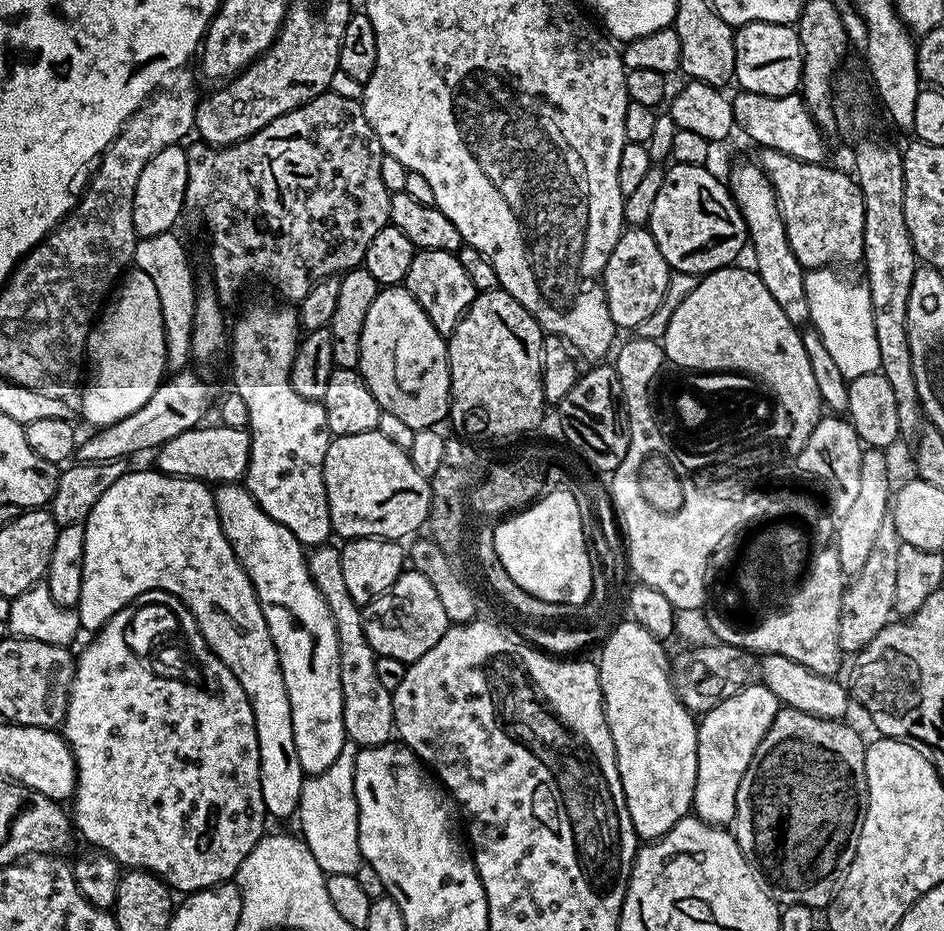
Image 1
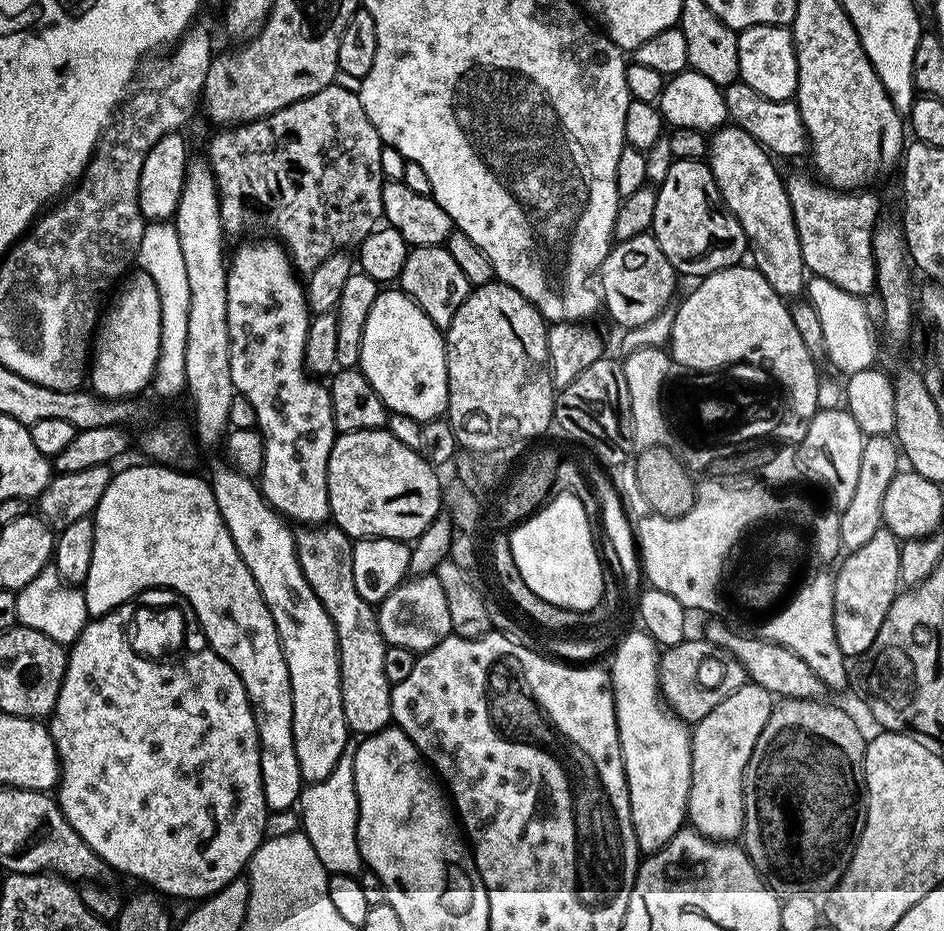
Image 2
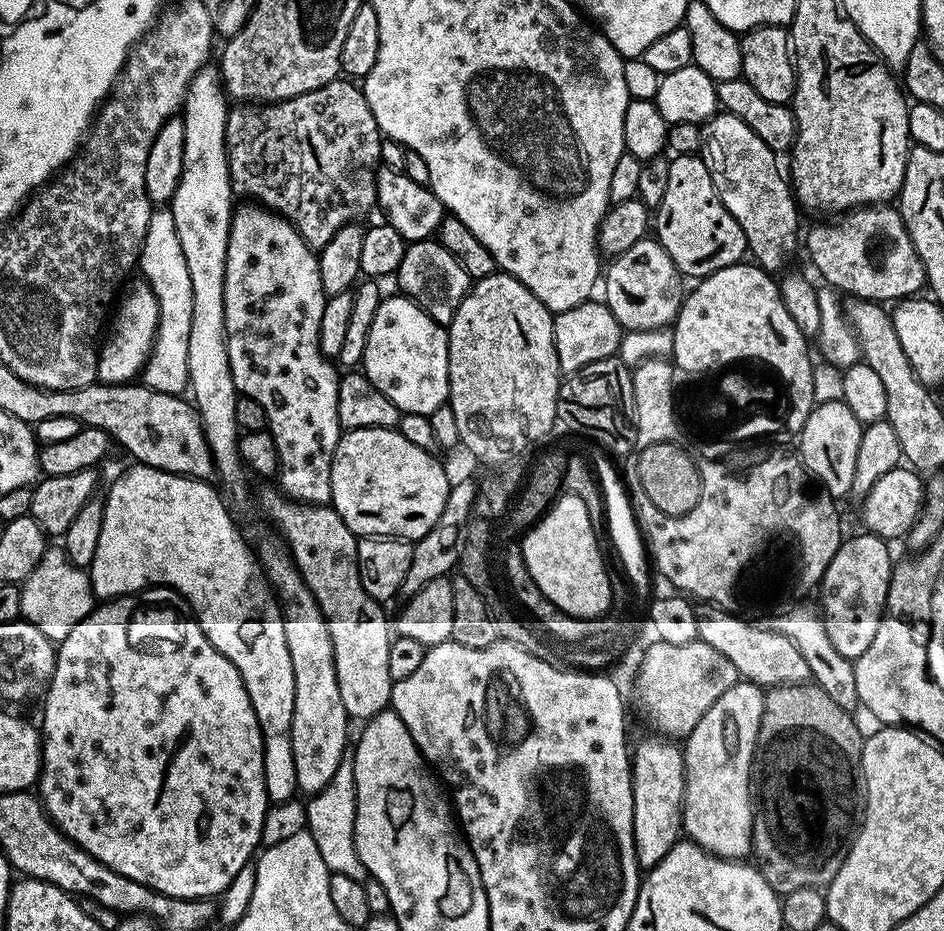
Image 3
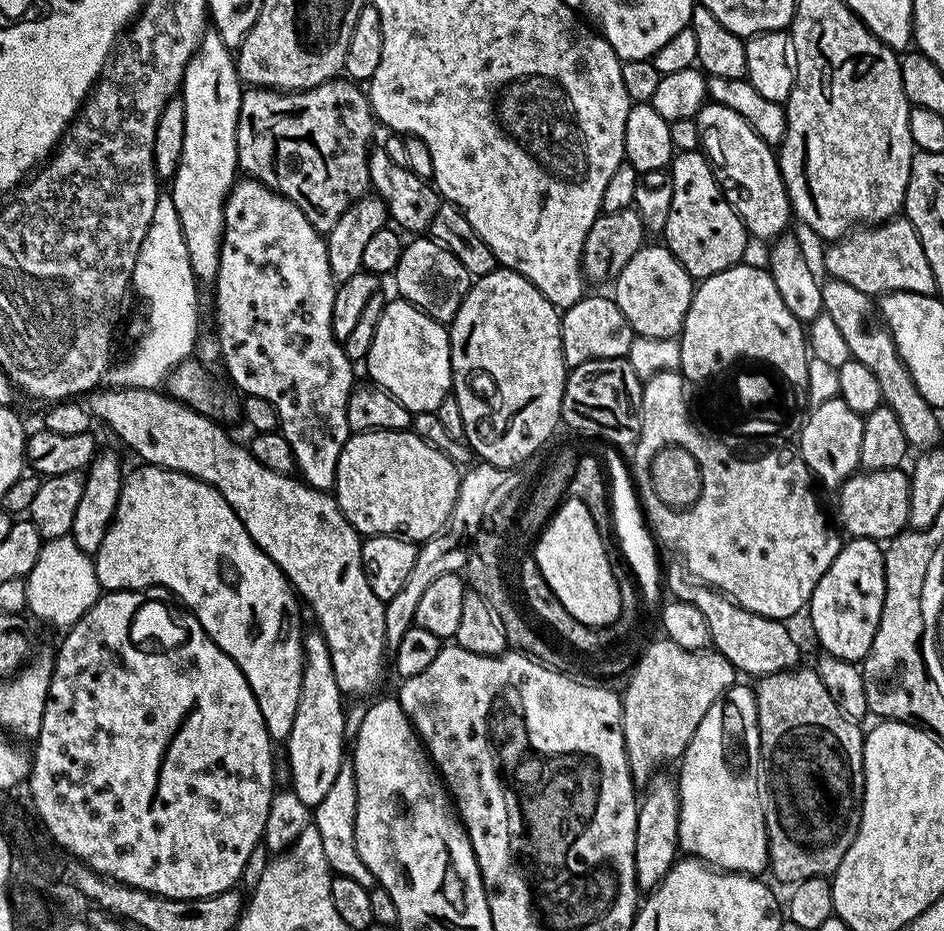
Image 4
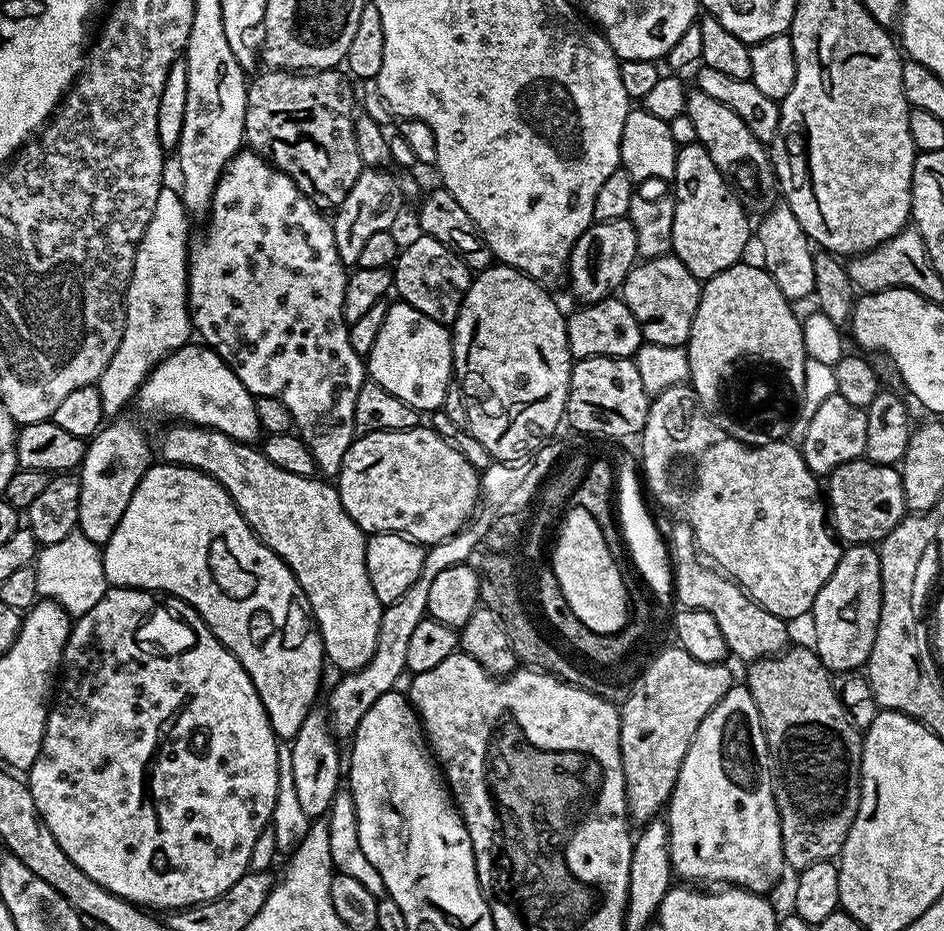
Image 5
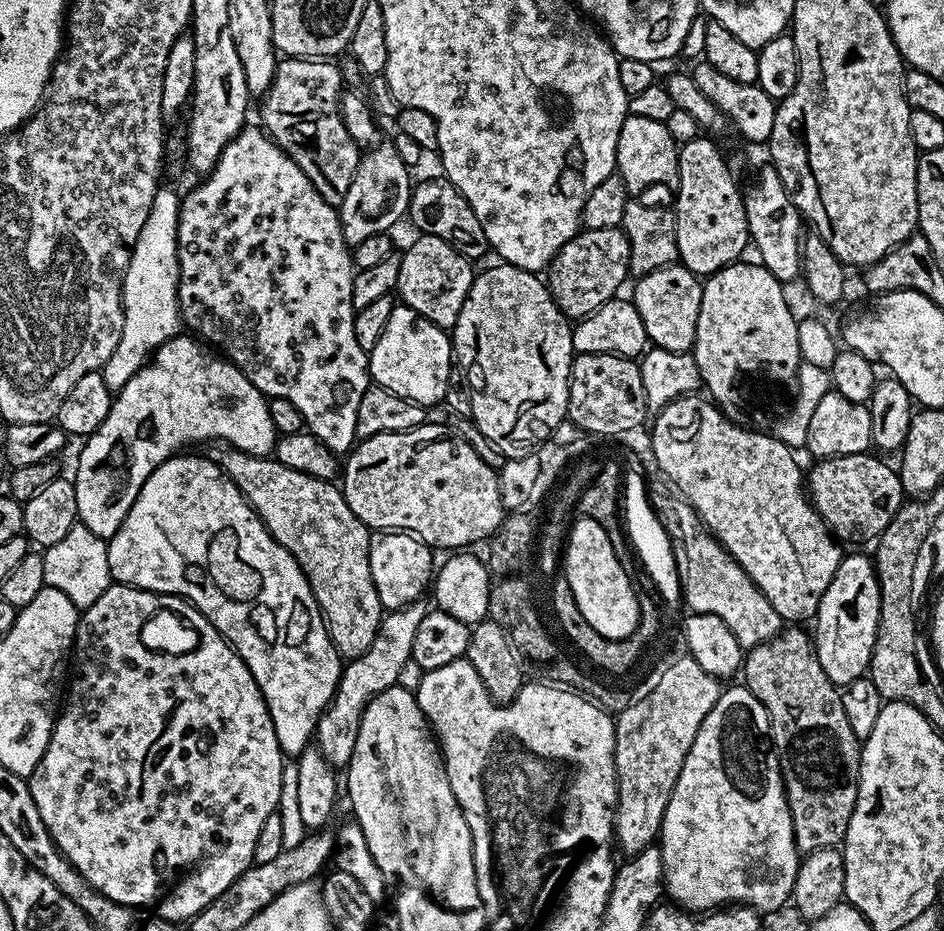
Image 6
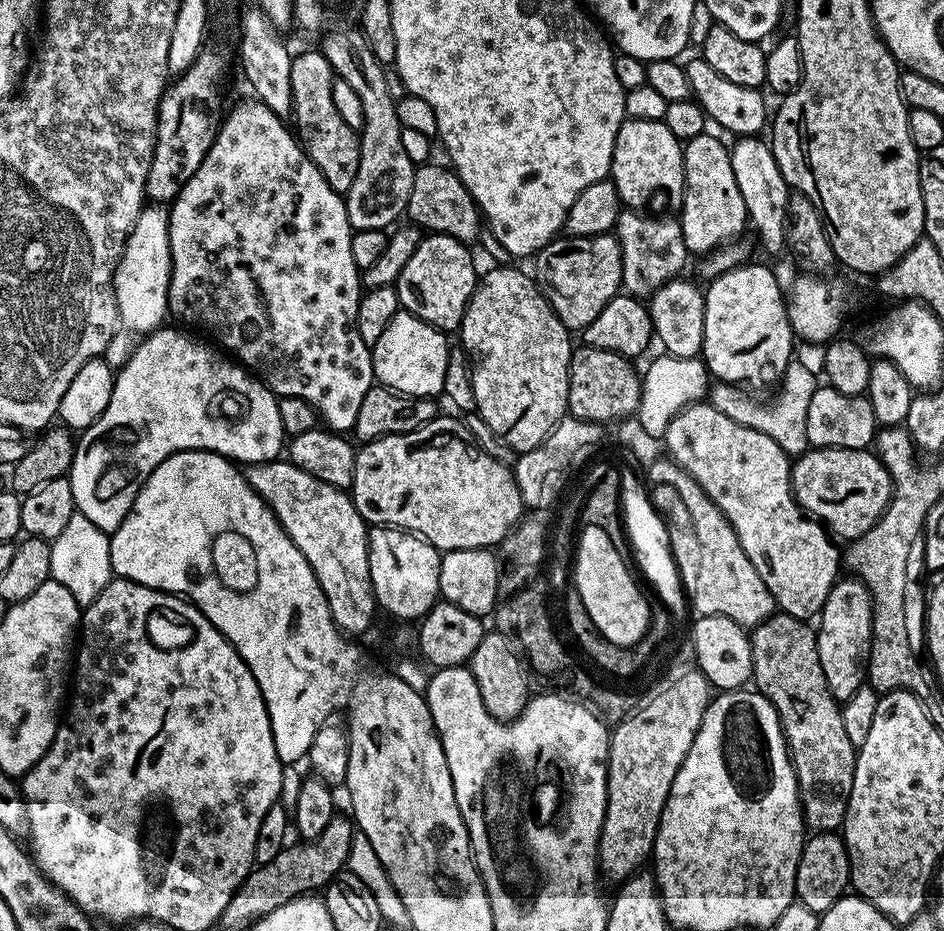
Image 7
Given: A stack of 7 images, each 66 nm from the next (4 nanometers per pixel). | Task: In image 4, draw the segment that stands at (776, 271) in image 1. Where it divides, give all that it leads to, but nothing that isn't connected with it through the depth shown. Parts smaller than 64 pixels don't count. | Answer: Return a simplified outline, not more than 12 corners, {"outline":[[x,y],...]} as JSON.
{"outline":[[730,106],[694,119],[699,151],[749,237],[794,213],[773,145]]}

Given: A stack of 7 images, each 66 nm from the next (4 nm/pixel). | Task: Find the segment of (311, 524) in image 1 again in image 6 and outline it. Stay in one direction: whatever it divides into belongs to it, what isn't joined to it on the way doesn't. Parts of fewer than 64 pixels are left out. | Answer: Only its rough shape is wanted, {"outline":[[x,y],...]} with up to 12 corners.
{"outline":[[245,126],[180,201],[179,314],[331,452],[368,353],[340,213]]}

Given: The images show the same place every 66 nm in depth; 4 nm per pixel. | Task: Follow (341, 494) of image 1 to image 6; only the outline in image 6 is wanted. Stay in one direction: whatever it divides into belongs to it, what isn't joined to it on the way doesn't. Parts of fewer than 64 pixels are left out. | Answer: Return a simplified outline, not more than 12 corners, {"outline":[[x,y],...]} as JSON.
{"outline":[[447,424],[360,440],[342,491],[369,529],[487,541],[497,469]]}

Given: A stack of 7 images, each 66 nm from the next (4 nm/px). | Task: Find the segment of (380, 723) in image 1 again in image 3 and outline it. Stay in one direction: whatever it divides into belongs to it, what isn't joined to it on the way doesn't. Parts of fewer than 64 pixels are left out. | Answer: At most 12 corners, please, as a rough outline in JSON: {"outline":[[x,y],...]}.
{"outline":[[275,487],[276,523],[320,607],[342,706],[392,703],[390,616],[362,590],[358,537],[336,509]]}

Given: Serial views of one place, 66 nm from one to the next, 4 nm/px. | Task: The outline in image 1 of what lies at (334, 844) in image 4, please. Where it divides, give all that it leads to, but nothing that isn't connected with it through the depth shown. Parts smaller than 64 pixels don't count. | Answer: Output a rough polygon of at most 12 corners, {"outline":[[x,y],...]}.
{"outline":[[357,745],[300,785],[299,835],[328,876],[362,863]]}

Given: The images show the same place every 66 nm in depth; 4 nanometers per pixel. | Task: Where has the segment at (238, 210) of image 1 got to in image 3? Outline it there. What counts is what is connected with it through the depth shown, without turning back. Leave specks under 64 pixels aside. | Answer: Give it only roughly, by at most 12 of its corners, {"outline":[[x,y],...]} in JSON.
{"outline":[[337,78],[226,122],[237,197],[319,250],[376,203],[380,127]]}

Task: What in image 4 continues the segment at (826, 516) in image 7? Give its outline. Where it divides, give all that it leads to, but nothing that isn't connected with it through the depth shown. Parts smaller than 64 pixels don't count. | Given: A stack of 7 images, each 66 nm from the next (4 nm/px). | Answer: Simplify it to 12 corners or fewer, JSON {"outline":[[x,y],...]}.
{"outline":[[861,471],[840,485],[852,538],[887,542],[909,527],[909,475]]}

